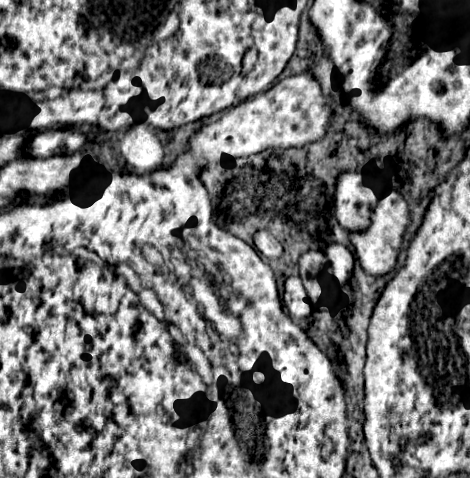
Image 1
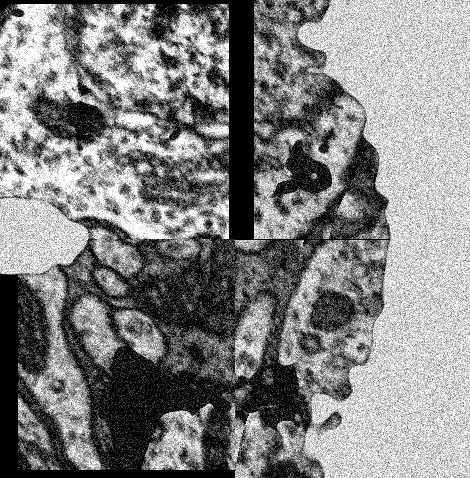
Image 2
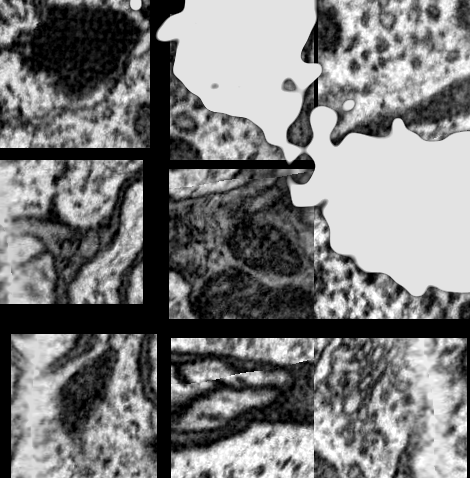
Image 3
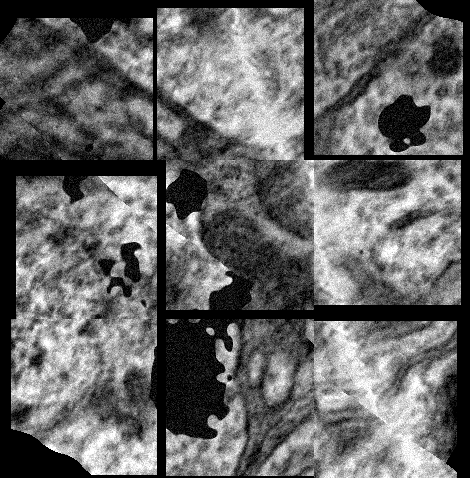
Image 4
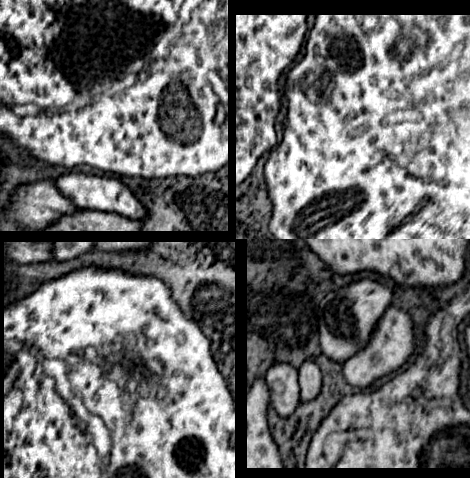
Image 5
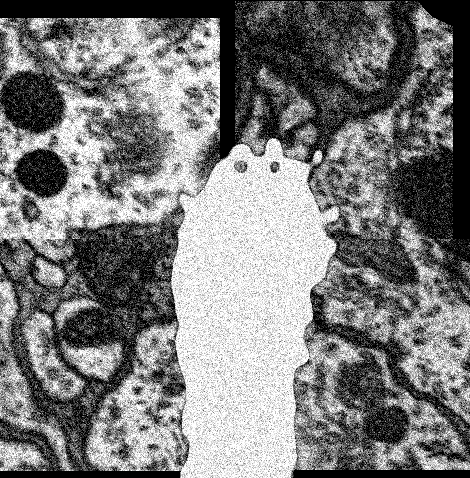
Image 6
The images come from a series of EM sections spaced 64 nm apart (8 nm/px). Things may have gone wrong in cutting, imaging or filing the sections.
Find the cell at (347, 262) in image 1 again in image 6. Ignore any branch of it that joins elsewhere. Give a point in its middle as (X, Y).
(51, 275)

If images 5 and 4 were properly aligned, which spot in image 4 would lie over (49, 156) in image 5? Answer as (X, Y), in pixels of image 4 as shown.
(141, 79)

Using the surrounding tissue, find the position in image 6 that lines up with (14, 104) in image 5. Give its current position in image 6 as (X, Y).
(409, 105)

